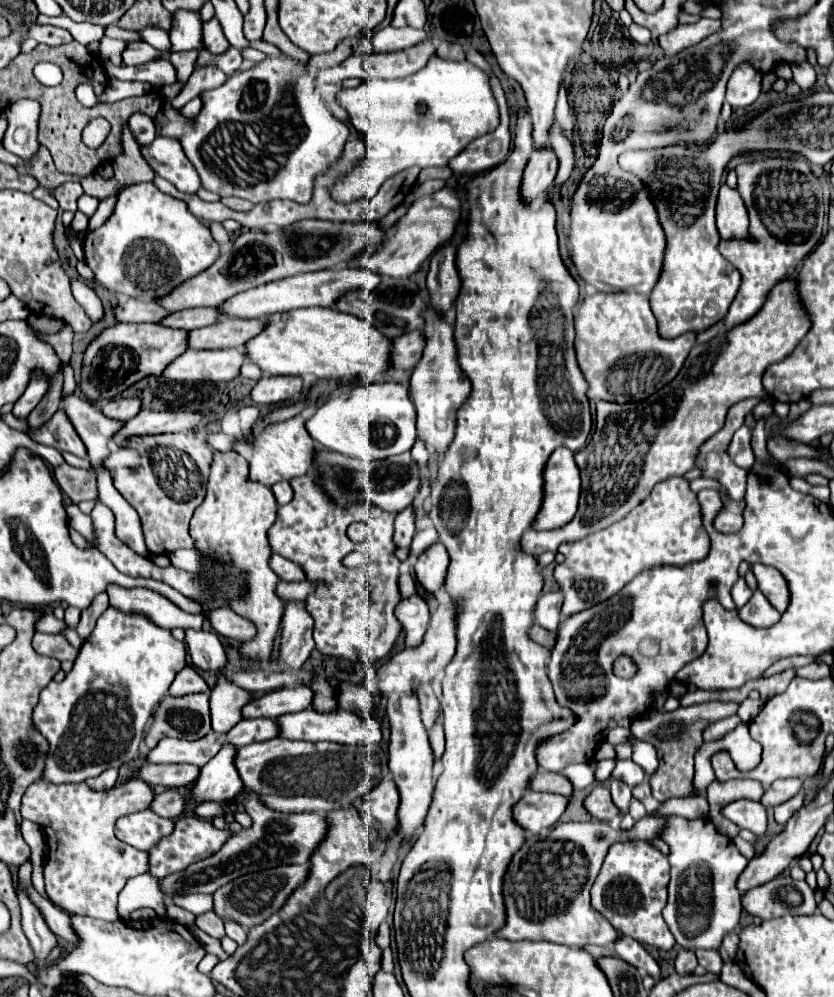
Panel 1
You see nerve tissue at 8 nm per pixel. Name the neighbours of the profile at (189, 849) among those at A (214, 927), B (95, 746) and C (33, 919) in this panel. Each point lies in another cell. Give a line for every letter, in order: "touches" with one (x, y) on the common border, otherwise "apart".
A: apart
B: apart
C: apart

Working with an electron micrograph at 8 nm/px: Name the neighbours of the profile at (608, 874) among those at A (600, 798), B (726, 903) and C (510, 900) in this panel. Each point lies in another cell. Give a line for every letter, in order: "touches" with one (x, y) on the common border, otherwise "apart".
A: apart
B: touches (666, 903)
C: touches (597, 876)

